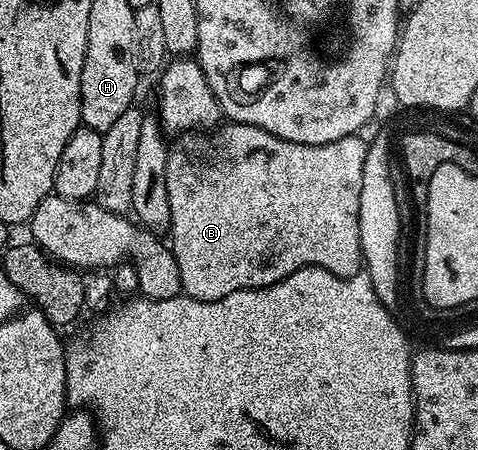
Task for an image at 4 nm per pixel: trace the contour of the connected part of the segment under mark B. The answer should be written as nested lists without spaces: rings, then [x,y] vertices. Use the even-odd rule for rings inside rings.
[[[227,121],[213,132],[183,134],[177,142],[178,147],[175,145],[168,156],[168,204],[170,205],[168,245],[173,250],[176,264],[180,268],[182,294],[185,297],[212,304],[221,298],[230,297],[230,294],[237,290],[261,290],[277,282],[284,282],[287,276],[299,273],[305,266],[319,266],[324,268],[327,274],[335,274],[344,280],[353,279],[357,275],[354,273],[357,270],[359,273],[363,269],[358,209],[360,208],[360,184],[364,180],[367,143],[362,142],[357,134],[344,136],[332,144],[313,146],[280,140],[272,136],[272,132],[264,132],[264,128],[259,126]]]

